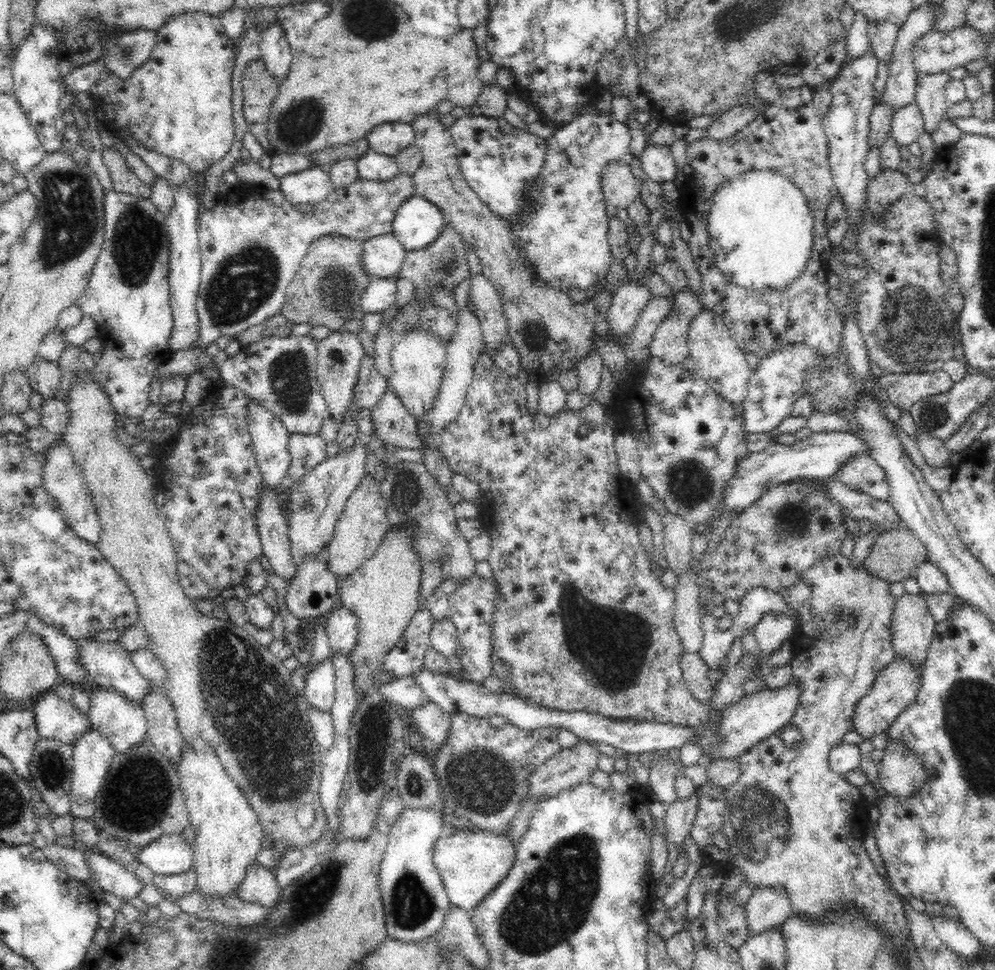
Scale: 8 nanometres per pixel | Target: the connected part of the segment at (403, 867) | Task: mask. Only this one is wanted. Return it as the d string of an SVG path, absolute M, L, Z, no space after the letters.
M442 805L420 810L406 808L398 815L389 830L389 841L380 865L380 874L378 874L378 887L382 893L386 933L396 940L420 943L428 936L436 936L436 932L442 928L444 918L452 906L440 873L433 863L434 843L437 842L438 837L446 836L448 833L444 831L444 823L440 818L444 812L447 811Z

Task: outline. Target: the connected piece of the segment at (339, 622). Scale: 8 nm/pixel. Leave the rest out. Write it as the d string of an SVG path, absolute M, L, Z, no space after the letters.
M340 604L332 609L325 617L325 630L329 638L331 652L349 654L357 641L357 616Z

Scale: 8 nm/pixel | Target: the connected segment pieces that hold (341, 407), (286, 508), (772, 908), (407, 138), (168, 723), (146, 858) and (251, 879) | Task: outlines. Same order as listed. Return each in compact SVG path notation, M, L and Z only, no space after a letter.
M332 331L324 340L317 344L317 377L322 395L328 402L328 410L334 420L342 422L346 417L346 410L353 402L356 382L360 372L360 364L364 354L364 347L356 333L348 331Z
M362 434L356 438L356 446L349 451L338 451L334 458L326 458L316 468L308 470L298 482L285 487L283 513L288 523L291 557L299 567L308 556L314 556L331 542L335 526L350 495L365 478L368 439Z
M757 888L753 890L753 894L745 904L748 922L748 933L750 936L756 936L759 932L770 932L778 928L794 916L791 906L791 899L786 892L780 888Z
M382 123L369 131L364 138L372 151L393 156L402 148L414 142L414 131L411 123Z
M154 687L143 700L141 707L150 724L147 738L158 752L162 752L164 757L177 766L184 740L178 729L176 713L168 695L162 688Z
M178 833L162 835L143 846L137 859L148 866L154 875L161 876L184 874L194 864L192 845Z
M256 862L248 868L242 884L236 888L236 897L241 900L258 904L266 909L274 908L282 896L282 889L276 883L274 870Z

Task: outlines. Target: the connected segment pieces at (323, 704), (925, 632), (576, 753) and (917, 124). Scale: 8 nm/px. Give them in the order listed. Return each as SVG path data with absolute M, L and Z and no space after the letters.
M330 656L310 670L302 696L322 713L330 712L335 698L336 673Z
M906 592L897 597L891 616L891 639L895 658L907 658L911 664L922 666L927 659L931 640L935 635L936 623L921 592L914 595Z
M579 739L572 747L562 749L541 764L526 782L524 800L533 796L540 802L577 783L590 783L601 755L593 743Z
M916 103L900 107L893 114L889 134L899 146L908 146L917 142L924 133L924 121Z

